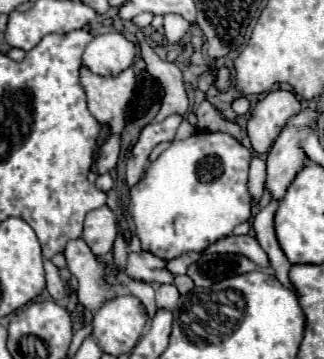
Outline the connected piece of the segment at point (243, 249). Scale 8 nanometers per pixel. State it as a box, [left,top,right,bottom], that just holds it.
[206,235,270,269]

